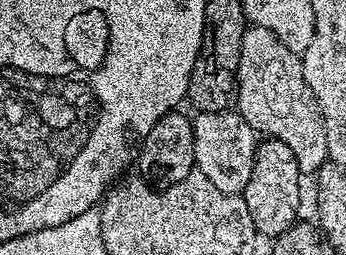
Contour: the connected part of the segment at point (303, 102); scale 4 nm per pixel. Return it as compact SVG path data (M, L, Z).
M247 26L240 45L236 110L259 136L284 141L284 145L292 149L303 176L313 176L327 163L324 121L316 97L312 89L308 89L308 81L304 81L299 52L288 49L276 33L263 27Z

